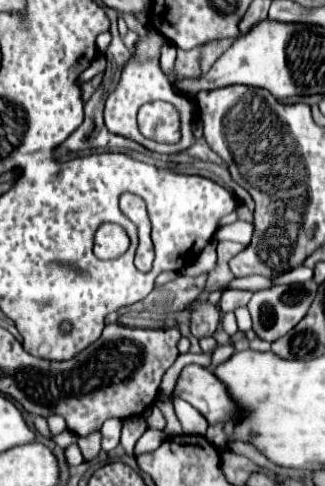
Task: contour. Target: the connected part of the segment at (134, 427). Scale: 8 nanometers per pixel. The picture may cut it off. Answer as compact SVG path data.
M138 415L138 417L130 417L122 421L122 430L120 436L120 443L126 449L128 455L134 455L134 447L138 437L146 431L146 421Z

